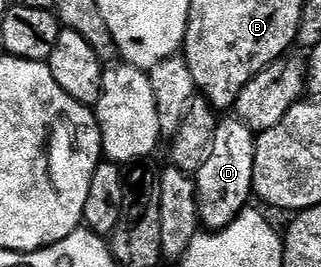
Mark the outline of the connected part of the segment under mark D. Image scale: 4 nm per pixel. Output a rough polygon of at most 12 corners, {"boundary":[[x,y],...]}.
{"boundary":[[222,118],[196,173],[198,217],[221,231],[254,198],[257,135]]}

